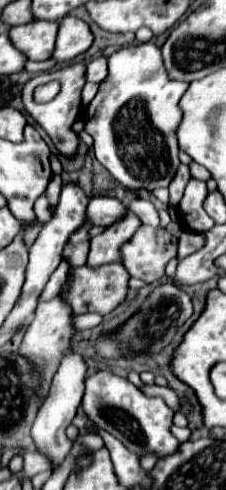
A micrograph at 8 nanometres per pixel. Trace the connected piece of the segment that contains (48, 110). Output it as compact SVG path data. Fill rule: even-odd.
M73 64L73 66L67 66L67 68L61 68L61 70L51 70L51 72L45 72L45 74L39 74L35 76L33 80L29 80L23 88L23 104L25 104L25 110L43 126L43 130L51 136L55 148L65 154L65 156L73 156L75 150L77 150L77 134L71 130L73 122L79 118L79 104L81 104L81 88L85 84L85 64ZM57 80L61 84L61 90L59 94L51 100L51 102L45 102L45 104L37 104L33 100L33 90L45 82L53 82Z

